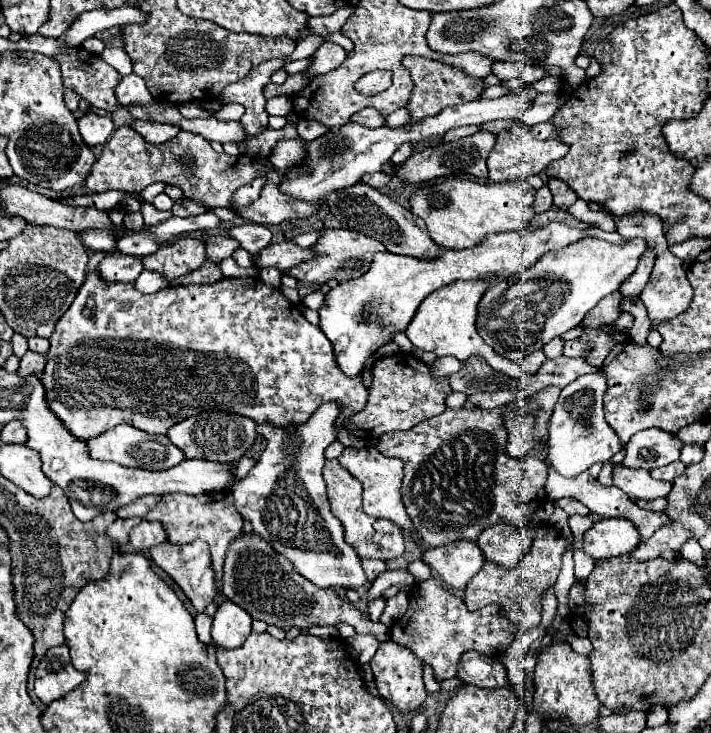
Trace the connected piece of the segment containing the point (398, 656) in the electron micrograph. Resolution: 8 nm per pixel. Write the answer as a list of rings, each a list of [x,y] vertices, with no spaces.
[[[391,639],[383,641],[383,643],[379,643],[375,657],[371,659],[371,669],[375,675],[379,695],[383,699],[389,699],[395,709],[399,709],[401,713],[411,713],[423,705],[423,701],[427,697],[427,689],[423,685],[423,661],[417,659],[417,655],[413,655],[413,651],[409,651],[407,647],[395,643]]]

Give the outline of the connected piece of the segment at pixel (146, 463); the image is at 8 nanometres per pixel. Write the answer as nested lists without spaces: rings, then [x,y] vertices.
[[[117,425],[113,429],[105,431],[105,435],[99,435],[97,439],[87,441],[87,443],[89,443],[89,455],[93,455],[93,459],[113,461],[123,467],[161,471],[161,469],[171,469],[185,459],[183,451],[179,451],[179,447],[175,447],[167,435],[151,435],[145,431],[139,431],[131,425]]]

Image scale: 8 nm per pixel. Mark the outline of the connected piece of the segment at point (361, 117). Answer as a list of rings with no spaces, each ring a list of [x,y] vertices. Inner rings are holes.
[[[365,107],[363,111],[359,111],[359,115],[353,115],[351,121],[357,121],[365,127],[381,127],[385,125],[385,117],[375,109],[375,107]]]

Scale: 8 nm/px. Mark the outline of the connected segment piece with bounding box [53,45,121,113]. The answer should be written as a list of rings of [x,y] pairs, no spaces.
[[[65,47],[59,55],[53,57],[59,65],[61,65],[61,79],[63,79],[63,87],[73,89],[81,99],[89,101],[93,107],[97,109],[105,109],[109,113],[113,113],[115,109],[119,109],[119,103],[115,101],[115,87],[121,83],[121,75],[107,65],[99,55],[89,53],[83,47]]]

